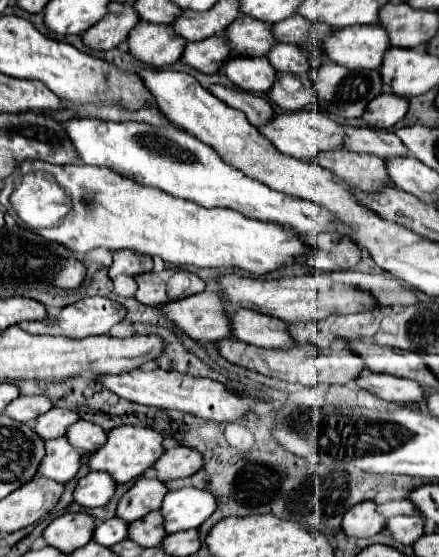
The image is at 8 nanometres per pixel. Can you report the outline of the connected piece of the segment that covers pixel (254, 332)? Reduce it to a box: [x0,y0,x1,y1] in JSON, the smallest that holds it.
[231,308,295,350]

